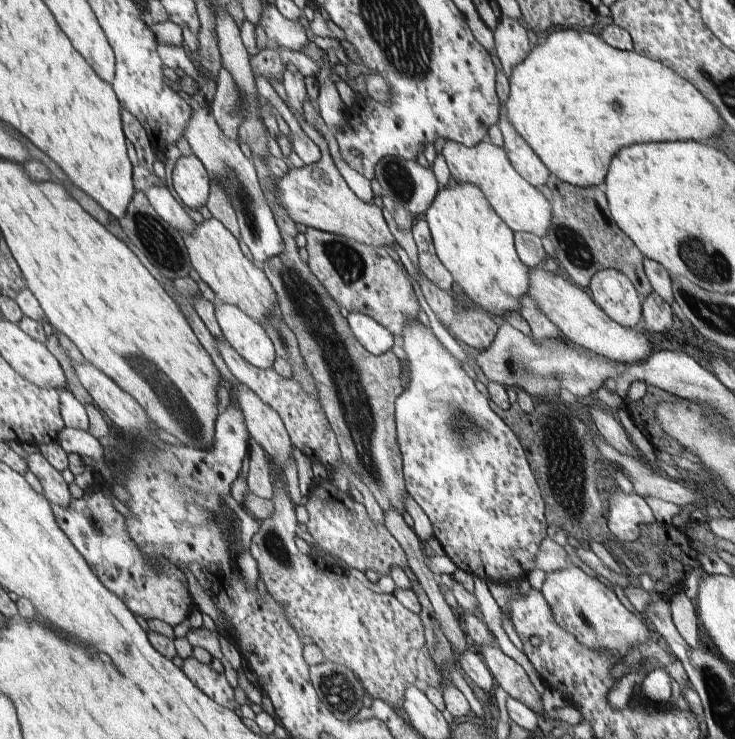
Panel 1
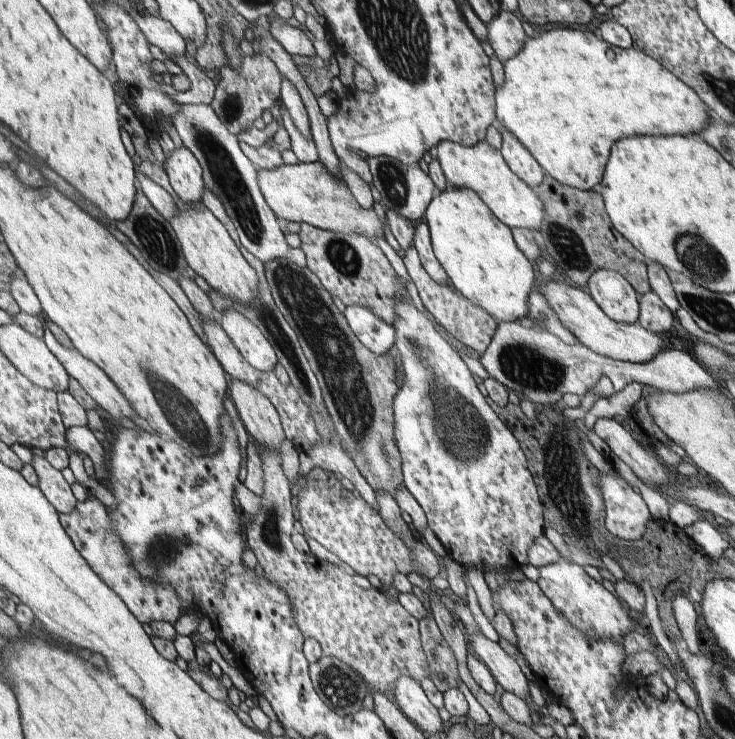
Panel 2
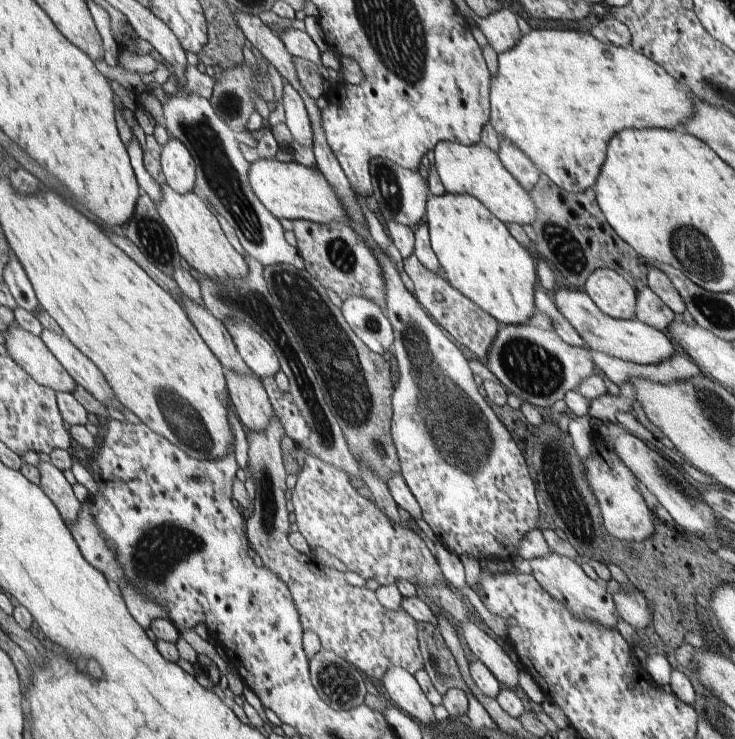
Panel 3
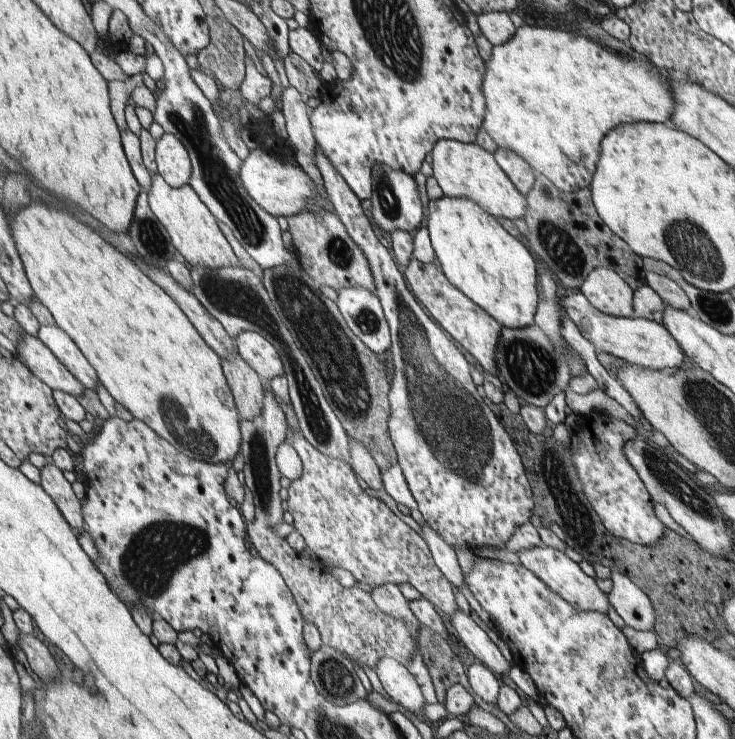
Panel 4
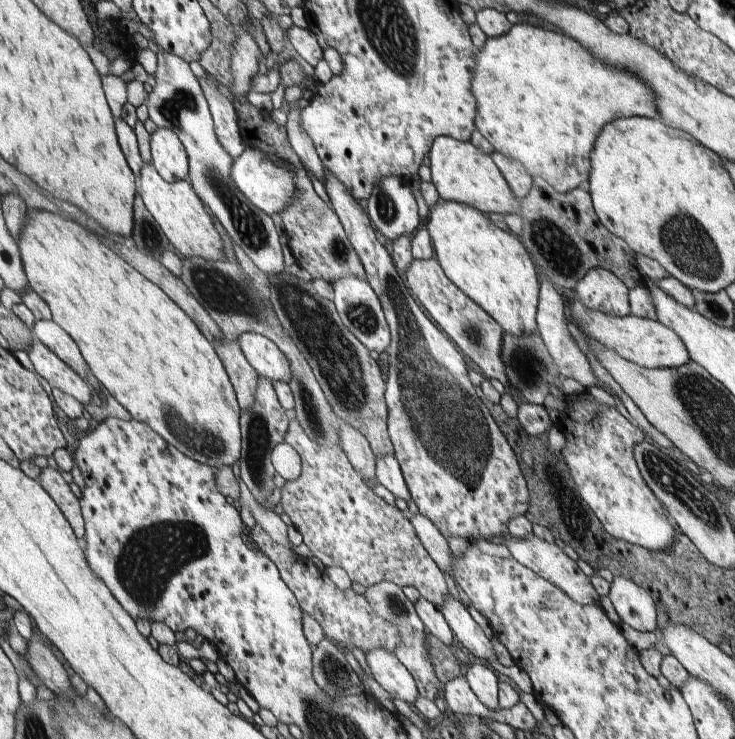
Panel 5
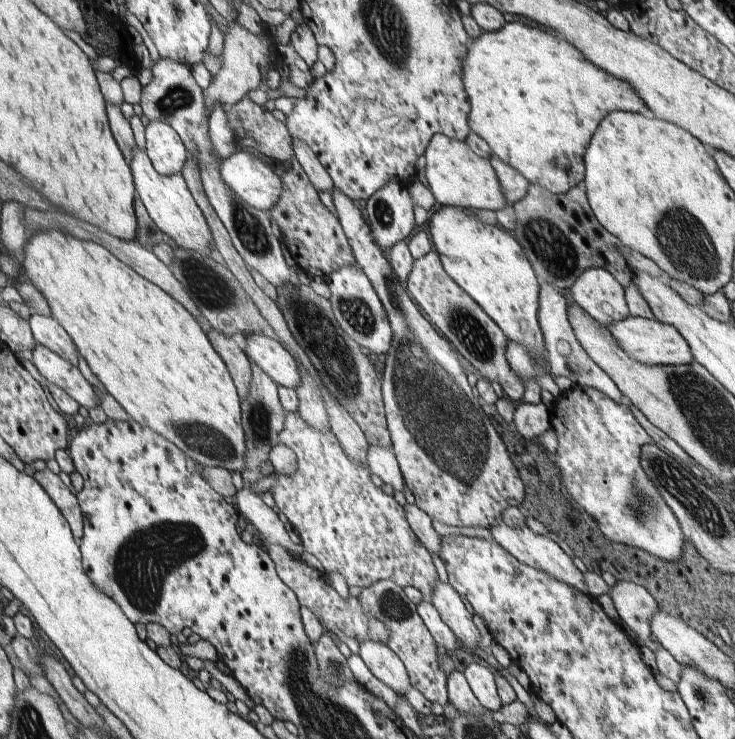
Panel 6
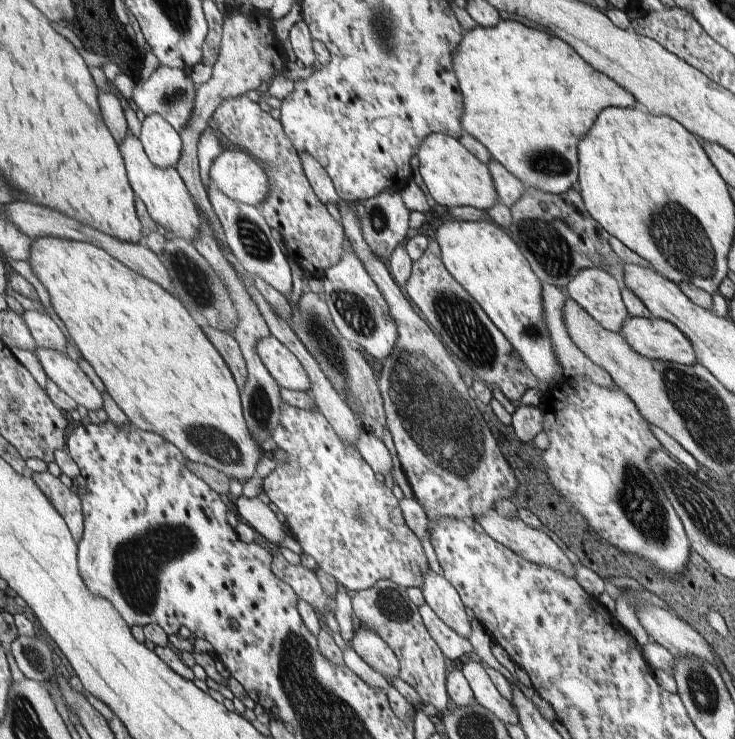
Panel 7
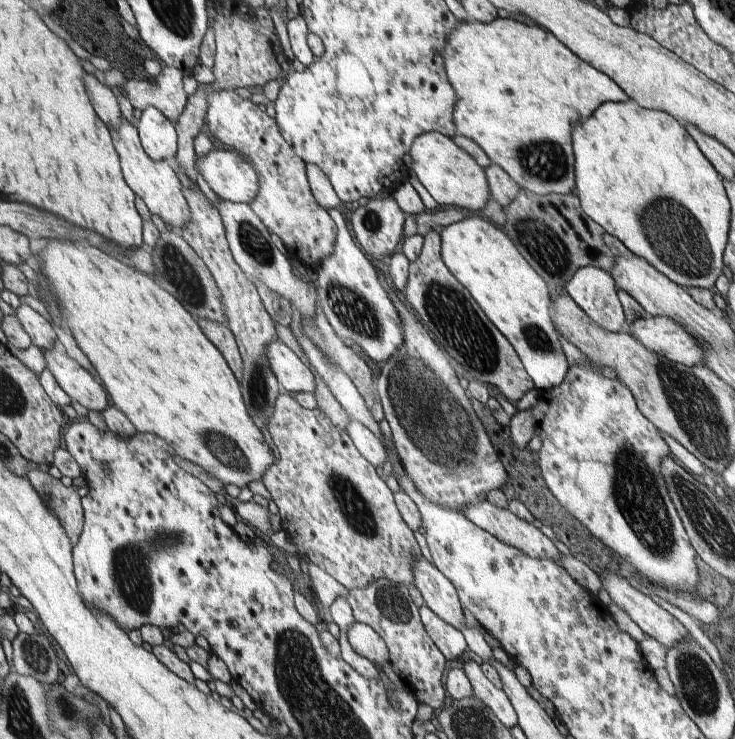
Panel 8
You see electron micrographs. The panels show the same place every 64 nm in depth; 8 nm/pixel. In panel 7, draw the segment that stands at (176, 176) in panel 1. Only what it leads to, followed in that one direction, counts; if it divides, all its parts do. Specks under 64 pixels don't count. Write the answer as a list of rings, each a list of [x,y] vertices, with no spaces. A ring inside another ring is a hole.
[[[160,114],[146,115],[141,123],[139,140],[156,167],[177,167],[183,151],[180,138],[175,128]]]

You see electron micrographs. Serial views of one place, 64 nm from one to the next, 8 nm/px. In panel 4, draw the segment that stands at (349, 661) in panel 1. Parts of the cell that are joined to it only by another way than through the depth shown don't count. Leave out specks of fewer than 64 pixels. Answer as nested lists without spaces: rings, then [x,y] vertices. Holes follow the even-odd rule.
[[[270,390],[264,391],[264,410],[260,412],[260,416],[252,420],[243,420],[240,428],[242,428],[242,456],[245,462],[244,484],[250,488],[255,504],[255,517],[247,526],[248,538],[252,541],[252,546],[260,552],[260,556],[272,563],[272,566],[275,566],[286,579],[303,613],[304,622],[314,624],[318,628],[323,637],[323,644],[338,650],[340,654],[345,654],[360,667],[366,665],[376,670],[380,658],[392,658],[406,666],[416,650],[416,642],[408,626],[402,620],[384,614],[376,606],[371,593],[356,585],[342,588],[343,582],[338,584],[336,580],[332,580],[334,576],[322,570],[320,564],[312,564],[312,560],[308,560],[308,557],[298,556],[288,546],[288,542],[274,532],[274,526],[284,522],[280,508],[282,500],[281,496],[278,496],[282,489],[280,486],[282,474],[276,464],[276,452],[286,440],[288,421]]]

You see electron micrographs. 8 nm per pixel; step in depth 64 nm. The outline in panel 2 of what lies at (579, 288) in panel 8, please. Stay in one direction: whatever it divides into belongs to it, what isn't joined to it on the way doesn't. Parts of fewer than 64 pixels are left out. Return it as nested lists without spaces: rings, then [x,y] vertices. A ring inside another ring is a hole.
[[[599,269],[585,288],[608,318],[624,324],[638,323],[636,289],[623,274],[612,269]]]

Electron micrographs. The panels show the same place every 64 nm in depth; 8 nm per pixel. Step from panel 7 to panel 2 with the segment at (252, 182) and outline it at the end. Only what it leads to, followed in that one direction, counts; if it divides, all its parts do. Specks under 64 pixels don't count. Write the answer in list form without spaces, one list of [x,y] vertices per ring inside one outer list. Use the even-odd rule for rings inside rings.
[[[320,160],[296,165],[278,166],[258,170],[259,186],[268,206],[285,222],[294,221],[320,230],[358,234],[364,238],[385,237],[383,224],[374,208],[363,208],[356,201],[348,186],[334,176]]]

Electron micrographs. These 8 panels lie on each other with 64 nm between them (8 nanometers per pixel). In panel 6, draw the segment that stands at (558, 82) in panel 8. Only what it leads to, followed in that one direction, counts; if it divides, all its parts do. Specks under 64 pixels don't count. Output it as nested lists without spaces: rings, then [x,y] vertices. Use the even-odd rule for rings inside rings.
[[[508,22],[504,24],[500,30],[496,32],[482,31],[480,38],[472,41],[472,46],[468,48],[468,54],[464,58],[464,88],[466,88],[468,98],[471,100],[471,114],[468,117],[468,123],[471,124],[471,132],[476,132],[482,140],[486,140],[488,146],[490,146],[492,153],[496,154],[500,160],[508,163],[508,166],[512,166],[514,170],[518,170],[524,178],[528,179],[531,184],[540,184],[540,186],[547,187],[548,190],[555,193],[567,193],[568,190],[575,187],[582,186],[584,177],[587,176],[586,166],[584,164],[584,157],[587,154],[586,146],[590,144],[592,137],[595,136],[596,129],[600,122],[612,114],[612,112],[633,112],[633,113],[645,113],[649,114],[649,109],[646,104],[643,104],[643,99],[640,98],[640,94],[636,94],[636,90],[620,80],[620,78],[614,78],[612,74],[604,72],[602,68],[594,66],[576,46],[572,46],[568,40],[558,38],[548,32],[548,30],[542,30],[542,28],[536,28],[536,26],[527,26],[522,22]]]

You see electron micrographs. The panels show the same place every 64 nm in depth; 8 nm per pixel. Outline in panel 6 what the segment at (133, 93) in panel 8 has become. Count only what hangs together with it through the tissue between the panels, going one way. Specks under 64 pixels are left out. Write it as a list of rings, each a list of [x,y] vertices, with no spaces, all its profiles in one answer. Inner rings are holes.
[[[160,59],[154,65],[153,74],[152,82],[142,87],[142,98],[139,104],[144,111],[144,116],[150,121],[158,120],[168,123],[181,135],[187,151],[197,159],[204,193],[214,208],[217,218],[228,230],[228,235],[238,255],[245,264],[258,270],[258,273],[274,287],[284,286],[290,280],[290,268],[284,260],[282,246],[272,232],[272,226],[268,220],[269,215],[266,211],[256,209],[241,200],[228,186],[224,185],[223,179],[220,179],[219,163],[222,159],[216,157],[213,152],[208,135],[209,116],[204,107],[203,90],[196,83],[190,68],[172,60]]]

